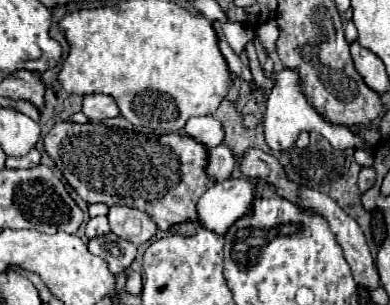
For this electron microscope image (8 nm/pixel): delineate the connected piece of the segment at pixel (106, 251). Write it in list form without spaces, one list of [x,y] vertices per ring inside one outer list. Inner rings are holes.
[[[107,233],[107,235],[101,235],[101,237],[93,237],[89,241],[89,251],[93,255],[103,257],[109,263],[111,273],[119,275],[135,259],[137,247],[131,241],[127,241],[127,239],[115,237],[115,233]]]

